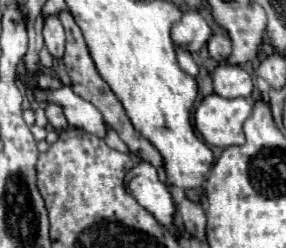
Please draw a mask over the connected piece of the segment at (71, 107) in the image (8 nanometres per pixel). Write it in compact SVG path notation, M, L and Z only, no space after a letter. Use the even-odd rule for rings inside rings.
M64 86L60 90L36 88L34 90L34 100L38 104L44 104L44 100L52 102L52 104L58 104L64 110L64 116L66 116L70 126L82 128L90 134L96 134L96 136L104 138L106 124L104 124L100 112L98 112L98 108L94 108L92 104L82 100L78 94L74 94L70 86Z

